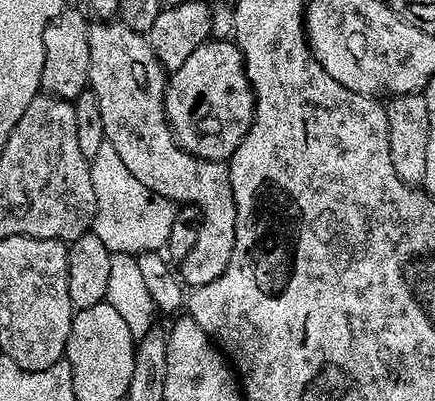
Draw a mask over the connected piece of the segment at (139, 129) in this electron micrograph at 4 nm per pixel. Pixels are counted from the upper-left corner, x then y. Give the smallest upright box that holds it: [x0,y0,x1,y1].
[90,23,236,290]

